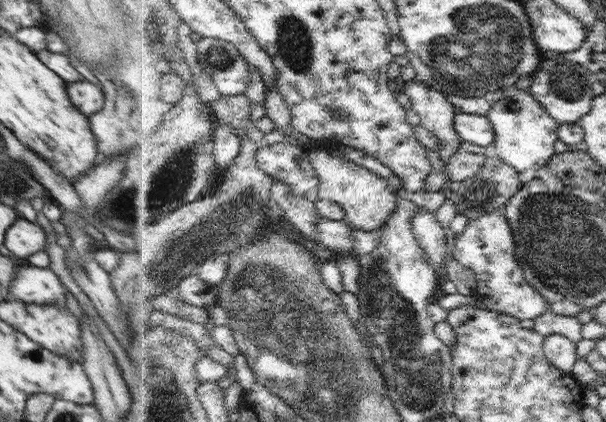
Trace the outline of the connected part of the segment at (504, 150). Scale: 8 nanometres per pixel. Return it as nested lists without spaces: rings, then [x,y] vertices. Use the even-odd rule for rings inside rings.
[[[511,87],[503,98],[494,103],[489,113],[496,130],[496,152],[518,170],[546,170],[555,154],[555,144],[560,140],[560,122],[545,108],[532,92]]]

